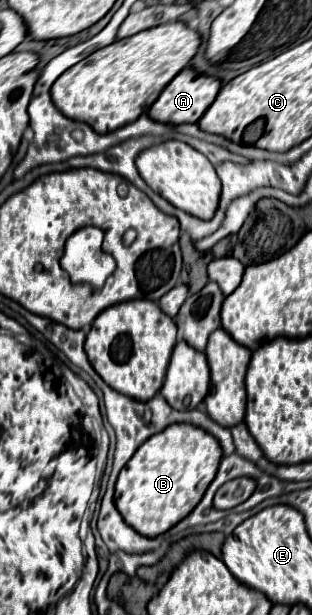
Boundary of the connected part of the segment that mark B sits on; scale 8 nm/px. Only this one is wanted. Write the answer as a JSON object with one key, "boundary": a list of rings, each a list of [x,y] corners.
{"boundary":[[[170,425],[170,429],[164,429],[162,433],[156,433],[146,443],[142,443],[136,455],[120,471],[114,487],[116,509],[122,513],[124,521],[140,535],[150,539],[162,535],[178,521],[182,521],[200,503],[204,491],[216,477],[220,459],[222,459],[222,449],[218,449],[218,441],[214,441],[210,433],[202,433],[200,429],[194,429],[194,425]]]}

